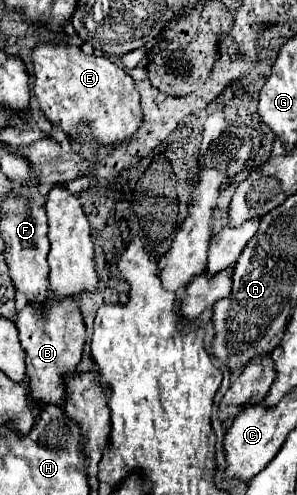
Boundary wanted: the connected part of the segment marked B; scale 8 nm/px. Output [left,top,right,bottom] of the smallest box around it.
[18,295,86,411]

